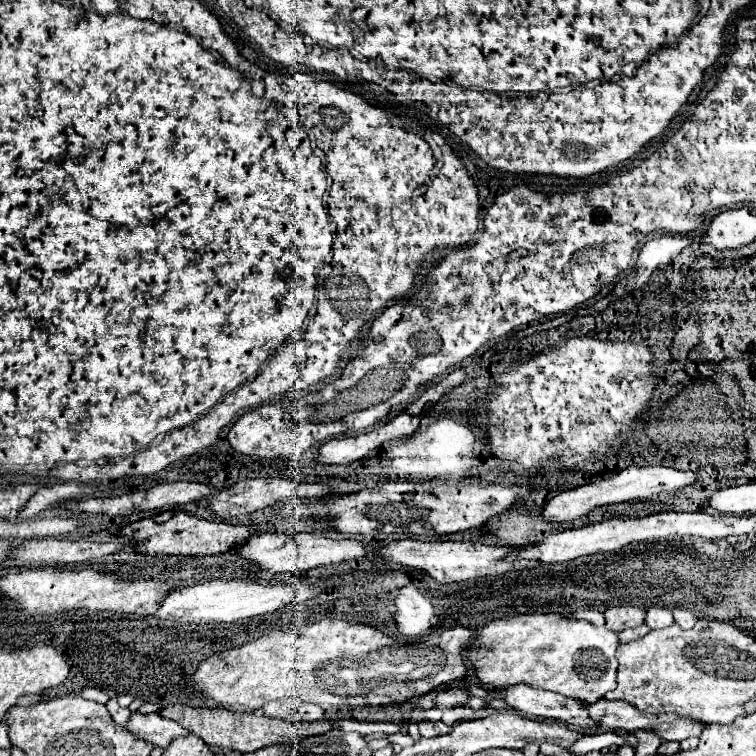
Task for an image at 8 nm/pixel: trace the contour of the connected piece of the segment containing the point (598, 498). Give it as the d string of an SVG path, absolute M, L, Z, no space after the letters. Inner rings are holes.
M628 467L624 471L614 473L610 479L596 479L594 483L588 483L584 487L576 487L564 493L554 495L548 499L542 507L542 519L548 523L570 523L574 519L580 519L602 505L614 505L614 503L626 503L636 499L646 499L650 495L662 493L662 491L676 491L688 485L694 485L696 473L694 471L678 471L672 467Z

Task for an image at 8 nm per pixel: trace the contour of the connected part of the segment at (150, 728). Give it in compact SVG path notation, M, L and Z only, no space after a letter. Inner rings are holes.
M132 713L132 717L126 723L126 729L130 733L134 733L138 739L144 739L152 745L158 745L162 749L168 747L170 739L174 737L182 737L188 731L184 731L184 727L180 727L176 721L172 719L164 719L156 713L152 715L142 715L142 713Z

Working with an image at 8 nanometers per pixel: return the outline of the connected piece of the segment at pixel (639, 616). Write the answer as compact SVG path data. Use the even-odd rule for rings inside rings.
M608 607L604 611L604 617L606 617L606 627L614 633L620 633L624 629L634 629L634 627L640 627L644 623L644 617L646 617L646 611L640 609L640 607Z

